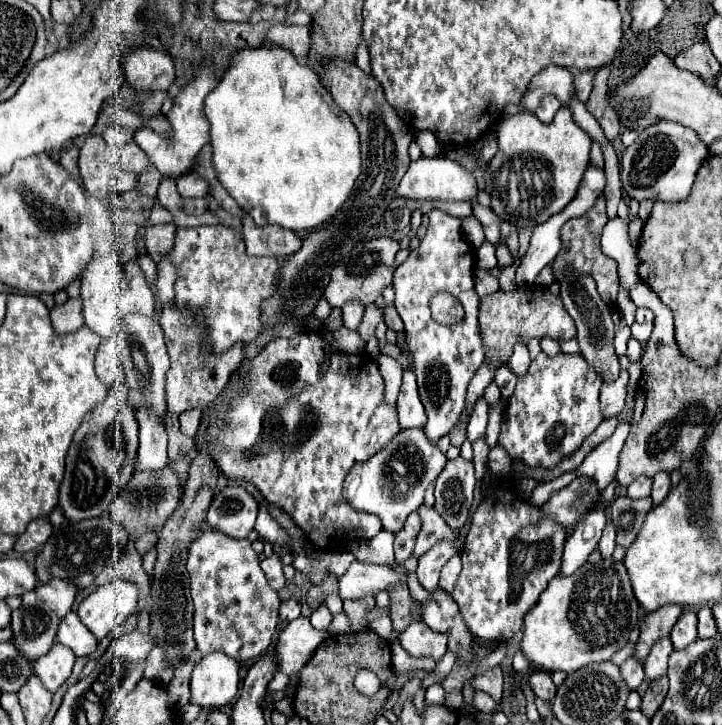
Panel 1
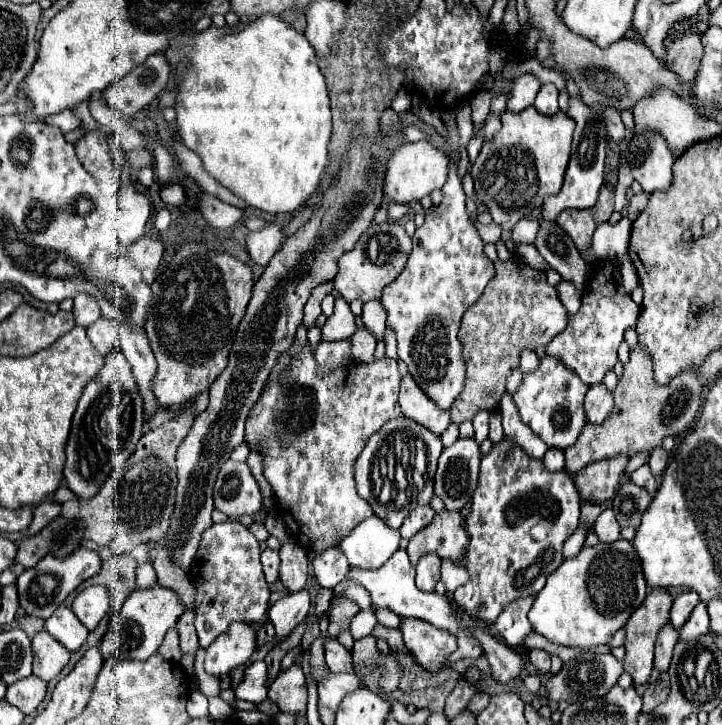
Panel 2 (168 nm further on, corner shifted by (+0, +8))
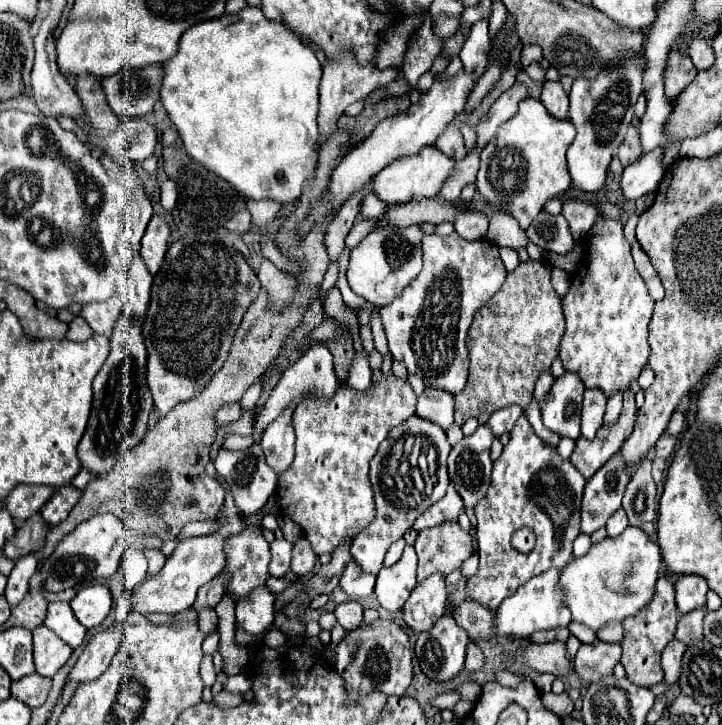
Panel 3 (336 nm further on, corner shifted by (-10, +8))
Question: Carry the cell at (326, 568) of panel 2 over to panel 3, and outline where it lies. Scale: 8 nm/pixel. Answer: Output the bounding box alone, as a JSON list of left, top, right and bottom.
[340,561,376,599]

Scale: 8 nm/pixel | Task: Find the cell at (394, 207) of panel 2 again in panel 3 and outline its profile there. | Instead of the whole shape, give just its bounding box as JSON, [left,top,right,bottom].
[362,193,390,219]

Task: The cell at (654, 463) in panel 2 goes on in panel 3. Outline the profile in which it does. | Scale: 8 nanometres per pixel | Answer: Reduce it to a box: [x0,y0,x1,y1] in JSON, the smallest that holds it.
[654,433,676,461]

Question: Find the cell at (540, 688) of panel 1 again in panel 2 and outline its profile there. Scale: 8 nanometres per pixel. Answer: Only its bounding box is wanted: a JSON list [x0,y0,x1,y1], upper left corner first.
[528,649,550,673]

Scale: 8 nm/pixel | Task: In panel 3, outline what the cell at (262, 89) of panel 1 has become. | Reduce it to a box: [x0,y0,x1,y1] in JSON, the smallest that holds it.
[160,7,322,203]

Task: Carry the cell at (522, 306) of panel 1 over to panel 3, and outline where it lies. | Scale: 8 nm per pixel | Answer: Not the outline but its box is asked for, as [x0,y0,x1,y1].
[454,259,564,427]

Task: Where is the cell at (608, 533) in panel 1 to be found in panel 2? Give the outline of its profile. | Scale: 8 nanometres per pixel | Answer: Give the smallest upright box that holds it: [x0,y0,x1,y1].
[594,507,620,543]

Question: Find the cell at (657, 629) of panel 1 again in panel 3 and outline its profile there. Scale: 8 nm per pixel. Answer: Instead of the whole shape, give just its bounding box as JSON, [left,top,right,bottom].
[622,579,678,687]

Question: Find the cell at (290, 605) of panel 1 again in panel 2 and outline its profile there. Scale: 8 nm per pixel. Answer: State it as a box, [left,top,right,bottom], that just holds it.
[280,541,308,593]

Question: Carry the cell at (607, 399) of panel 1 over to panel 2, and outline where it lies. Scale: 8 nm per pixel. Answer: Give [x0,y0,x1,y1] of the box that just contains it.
[584,383,612,425]

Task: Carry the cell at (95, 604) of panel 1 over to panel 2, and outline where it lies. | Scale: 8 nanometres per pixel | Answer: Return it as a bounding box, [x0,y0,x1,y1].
[72,585,110,631]

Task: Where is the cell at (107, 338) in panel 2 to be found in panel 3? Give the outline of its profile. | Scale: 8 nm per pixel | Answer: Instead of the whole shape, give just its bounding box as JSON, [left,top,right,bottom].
[80,295,124,335]

